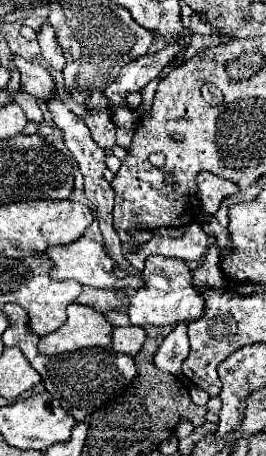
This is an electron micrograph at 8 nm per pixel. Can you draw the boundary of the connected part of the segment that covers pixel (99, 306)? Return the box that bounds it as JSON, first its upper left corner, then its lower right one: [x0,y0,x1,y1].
[77,287,129,313]

